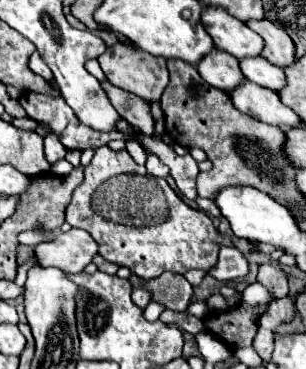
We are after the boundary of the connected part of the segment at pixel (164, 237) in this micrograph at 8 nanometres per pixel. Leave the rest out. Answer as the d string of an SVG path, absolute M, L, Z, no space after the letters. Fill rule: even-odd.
M132 157L124 159L128 167L92 167L92 183L80 183L80 187L74 189L72 201L66 209L66 221L72 227L86 229L98 243L100 243L100 255L112 263L126 265L132 273L154 279L162 275L164 271L174 273L186 273L188 269L204 269L210 271L218 261L218 249L220 245L232 245L228 237L222 237L216 227L212 225L212 219L198 209L188 207L167 183L165 179L154 177L166 197L168 203L168 219L164 223L156 223L152 227L128 227L124 223L116 223L104 215L100 215L94 209L94 193L102 187L106 179L116 179L116 175L144 175L144 167L136 165ZM212 265L212 267L210 267Z

